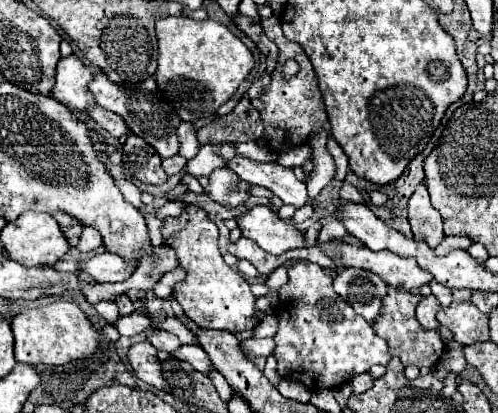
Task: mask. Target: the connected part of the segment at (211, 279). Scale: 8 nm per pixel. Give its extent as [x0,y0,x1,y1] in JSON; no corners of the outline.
[162,205,256,331]

